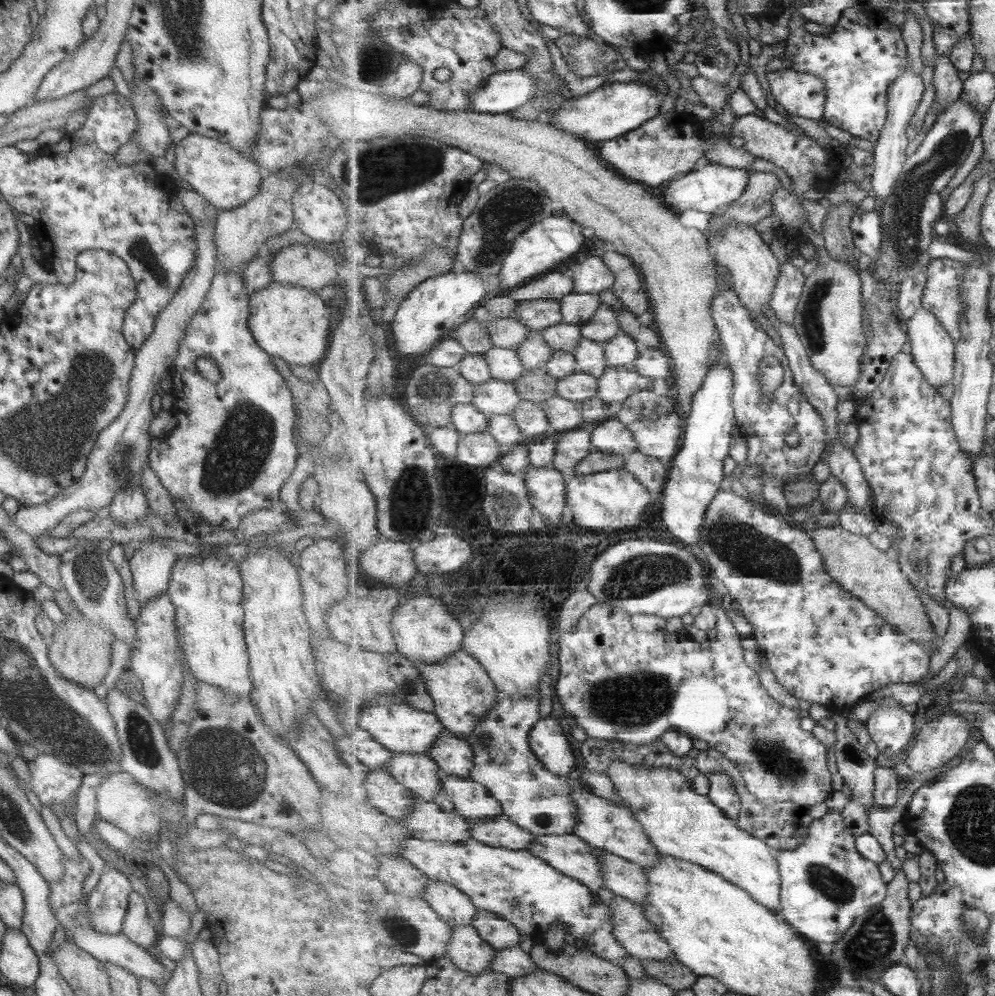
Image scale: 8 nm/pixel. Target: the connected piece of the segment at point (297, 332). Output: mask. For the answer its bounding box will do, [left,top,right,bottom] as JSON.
[249,281,336,367]

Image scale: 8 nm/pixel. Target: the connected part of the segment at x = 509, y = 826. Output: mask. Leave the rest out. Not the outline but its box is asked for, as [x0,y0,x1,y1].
[472,814,537,850]

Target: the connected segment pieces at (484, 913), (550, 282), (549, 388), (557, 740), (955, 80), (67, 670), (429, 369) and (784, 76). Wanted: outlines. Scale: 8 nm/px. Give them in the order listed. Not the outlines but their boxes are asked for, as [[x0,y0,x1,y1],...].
[[473,910,523,949],[508,271,576,302],[518,369,558,404],[531,716,576,778],[924,52,965,129],[47,618,114,689],[406,363,476,434],[768,68,829,122]]

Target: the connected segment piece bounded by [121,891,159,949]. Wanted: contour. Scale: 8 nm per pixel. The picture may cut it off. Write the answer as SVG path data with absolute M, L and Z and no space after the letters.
M136 891L129 894L128 914L124 918L121 933L144 949L148 949L159 939L156 926L149 919L144 897Z

